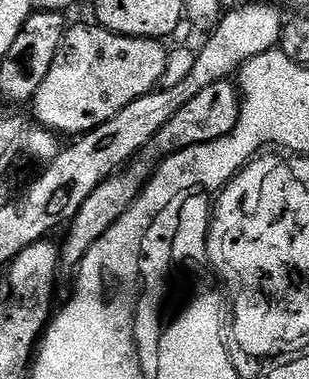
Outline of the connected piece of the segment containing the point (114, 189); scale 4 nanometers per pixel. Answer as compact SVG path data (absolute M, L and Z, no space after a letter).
M231 80L214 82L212 86L205 88L205 92L197 92L197 96L193 96L193 100L189 100L189 104L181 108L181 112L174 114L163 125L161 132L157 132L157 136L153 136L153 140L149 140L149 144L122 167L121 172L104 178L100 186L93 188L93 192L89 192L89 198L81 204L81 208L66 227L67 235L61 241L62 265L78 267L89 248L93 248L100 236L109 232L116 220L138 200L139 193L147 185L147 179L170 154L197 144L209 144L231 132L239 119L239 99L239 87Z

